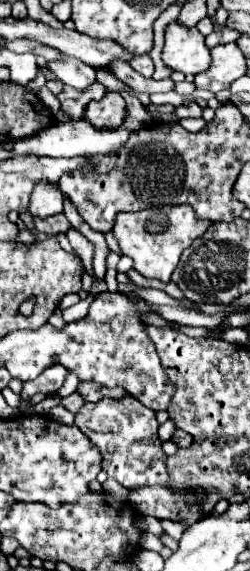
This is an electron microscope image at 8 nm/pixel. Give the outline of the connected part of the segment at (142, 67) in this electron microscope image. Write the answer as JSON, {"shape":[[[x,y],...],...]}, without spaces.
{"shape":[[[149,54],[134,56],[129,64],[139,74],[143,74],[145,78],[151,78],[151,74],[153,74],[153,60],[149,58]]]}

